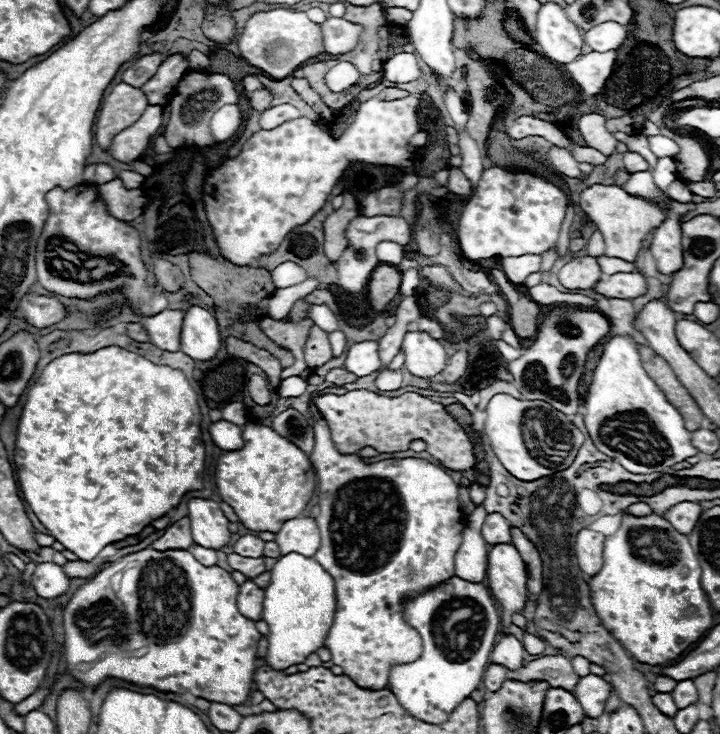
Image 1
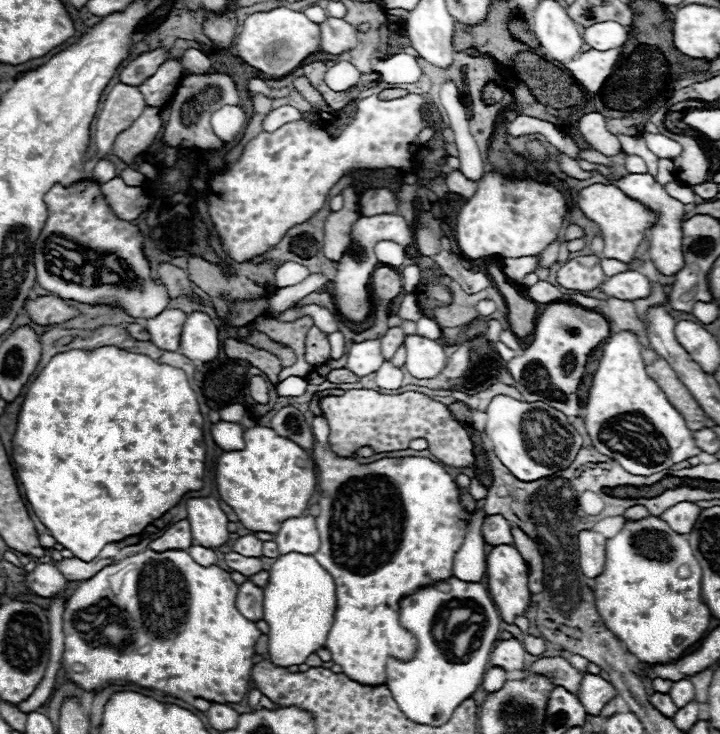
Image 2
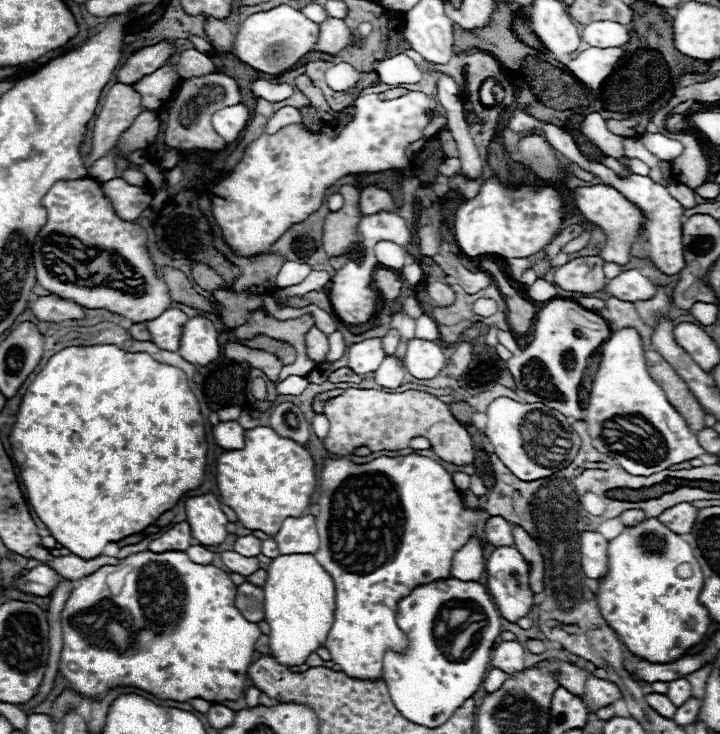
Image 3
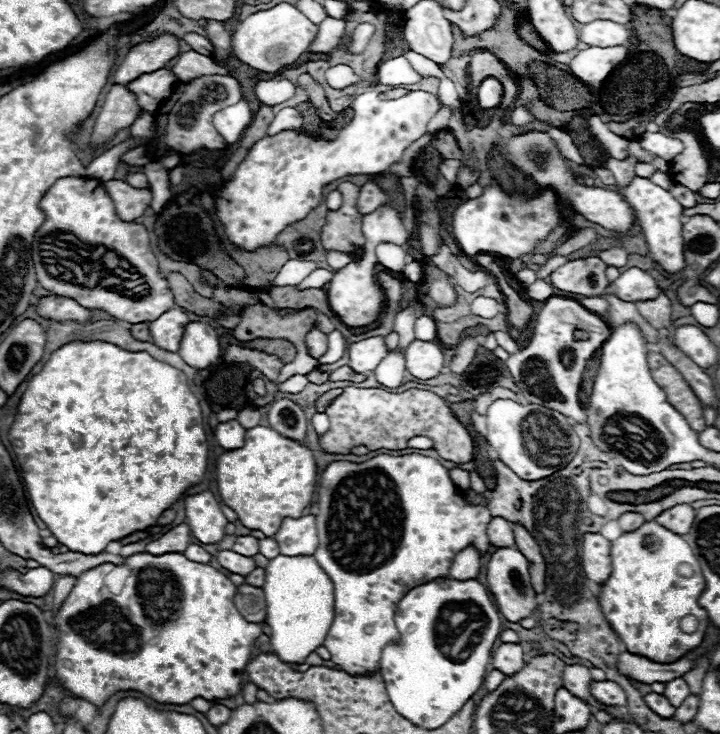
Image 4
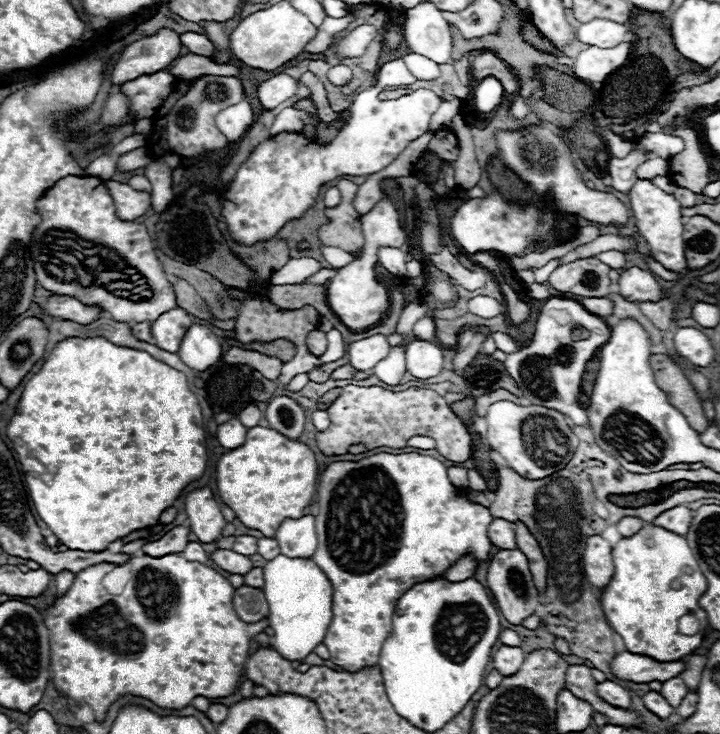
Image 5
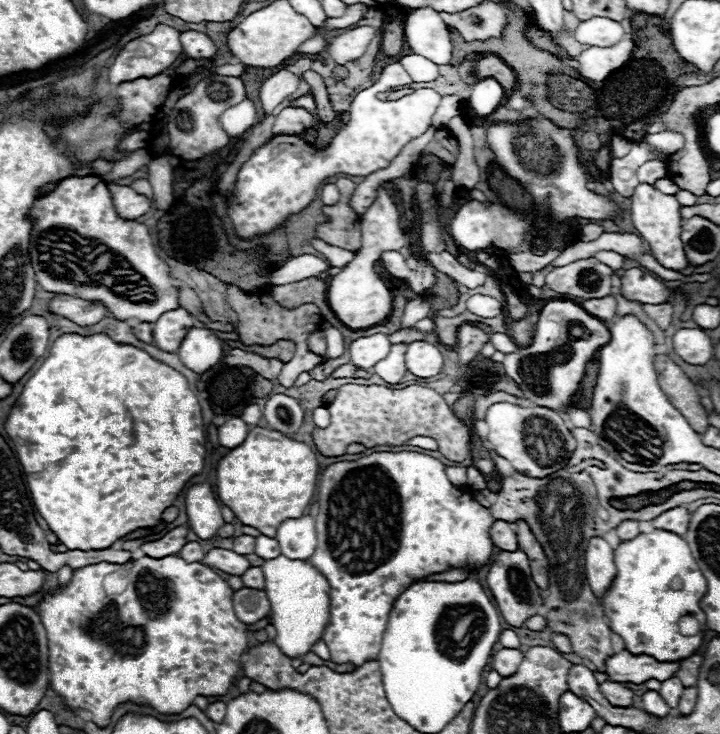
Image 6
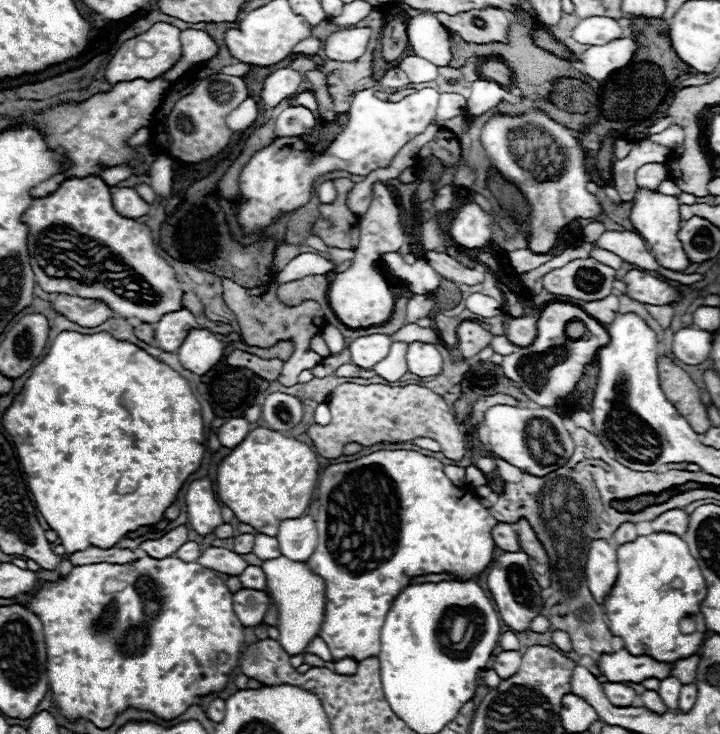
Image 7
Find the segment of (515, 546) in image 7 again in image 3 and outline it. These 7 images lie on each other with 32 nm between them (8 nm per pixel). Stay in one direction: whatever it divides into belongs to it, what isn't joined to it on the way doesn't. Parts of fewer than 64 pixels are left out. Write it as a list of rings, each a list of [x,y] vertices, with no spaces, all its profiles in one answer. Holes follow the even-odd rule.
[[[492,516],[486,522],[486,538],[488,544],[492,546],[514,546],[514,538],[512,538],[512,524],[500,516]]]

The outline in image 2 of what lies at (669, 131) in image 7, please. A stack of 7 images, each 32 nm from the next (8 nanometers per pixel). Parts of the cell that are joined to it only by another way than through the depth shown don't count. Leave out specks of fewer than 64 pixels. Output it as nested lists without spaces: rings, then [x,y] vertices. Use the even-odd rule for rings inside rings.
[[[642,134],[646,140],[646,146],[658,156],[658,158],[672,158],[672,156],[680,156],[682,146],[676,140],[670,140],[662,134]],[[660,160],[660,164],[658,164],[658,178],[656,178],[656,182],[660,182],[662,186],[666,186],[668,182],[672,182],[676,176],[672,174],[672,170],[674,170],[674,164],[672,164],[672,160]]]

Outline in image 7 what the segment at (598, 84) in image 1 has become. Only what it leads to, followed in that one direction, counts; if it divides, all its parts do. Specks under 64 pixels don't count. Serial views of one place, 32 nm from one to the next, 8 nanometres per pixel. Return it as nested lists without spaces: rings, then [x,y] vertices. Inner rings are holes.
[[[620,38],[602,46],[590,46],[578,60],[580,68],[584,74],[588,74],[594,80],[606,80],[608,74],[624,68],[634,52],[636,52],[636,42],[632,38]]]

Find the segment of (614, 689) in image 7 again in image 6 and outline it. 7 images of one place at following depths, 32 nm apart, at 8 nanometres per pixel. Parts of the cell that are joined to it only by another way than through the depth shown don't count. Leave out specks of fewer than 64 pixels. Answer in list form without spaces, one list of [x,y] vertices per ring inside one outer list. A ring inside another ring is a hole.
[[[608,680],[600,686],[600,692],[604,694],[604,698],[608,698],[608,702],[612,702],[612,706],[634,706],[636,700],[636,694],[620,682]]]

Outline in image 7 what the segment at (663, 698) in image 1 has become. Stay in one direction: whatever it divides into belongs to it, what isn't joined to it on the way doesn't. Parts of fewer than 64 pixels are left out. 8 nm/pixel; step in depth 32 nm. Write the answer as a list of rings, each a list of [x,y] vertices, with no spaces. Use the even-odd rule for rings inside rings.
[[[646,690],[646,692],[642,694],[640,704],[642,704],[642,706],[648,706],[648,710],[656,710],[656,712],[664,712],[664,710],[666,710],[662,698],[660,698],[654,690]]]

